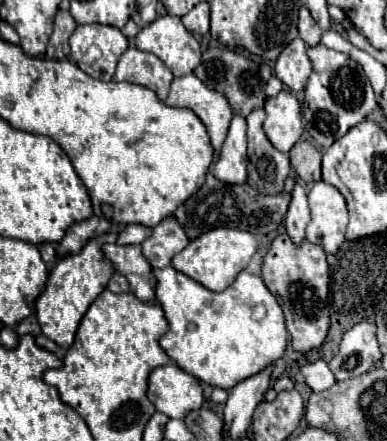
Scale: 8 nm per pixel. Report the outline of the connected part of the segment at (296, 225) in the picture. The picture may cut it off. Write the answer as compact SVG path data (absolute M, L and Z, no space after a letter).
M301 182L295 184L295 190L293 190L291 196L293 198L291 198L291 204L289 204L289 212L285 216L287 234L293 242L303 242L305 226L309 222L309 204L307 204L307 192L305 192Z

